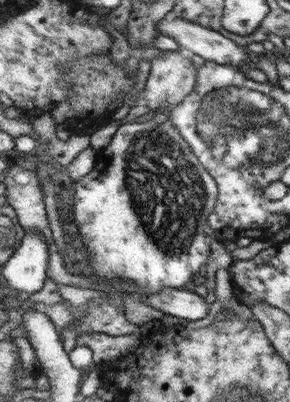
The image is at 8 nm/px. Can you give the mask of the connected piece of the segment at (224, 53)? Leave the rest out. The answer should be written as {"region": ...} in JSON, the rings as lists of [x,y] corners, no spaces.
{"region":[[[164,17],[157,21],[157,30],[160,34],[175,39],[180,49],[190,55],[200,55],[205,60],[236,67],[248,61],[247,49],[224,37],[218,30],[187,19]]]}

